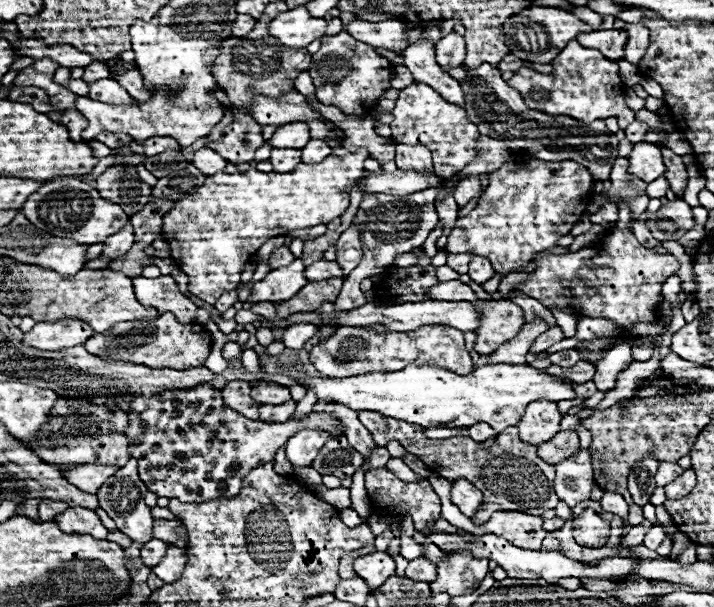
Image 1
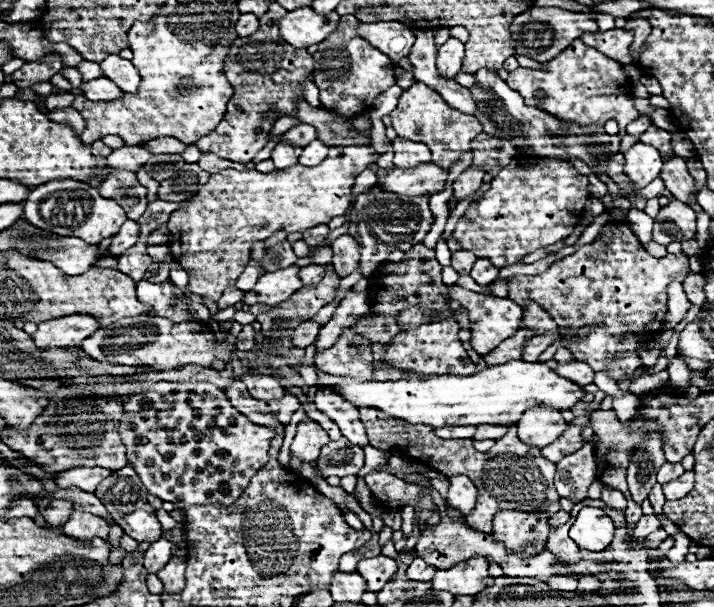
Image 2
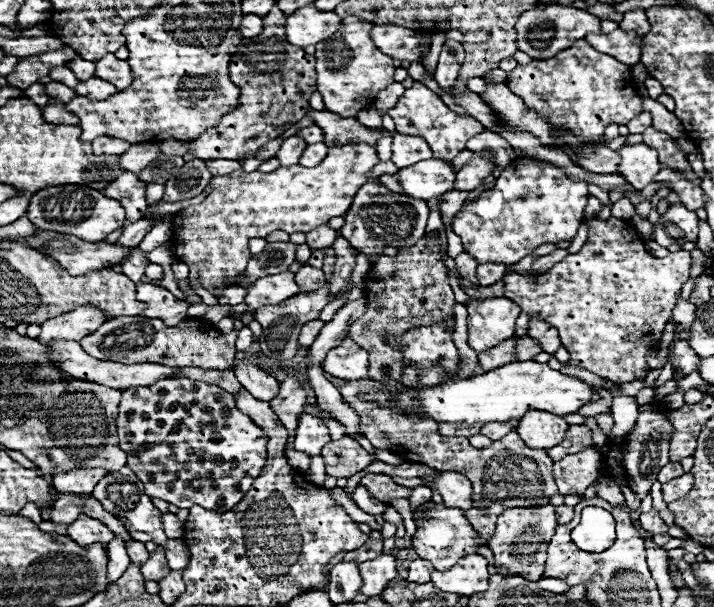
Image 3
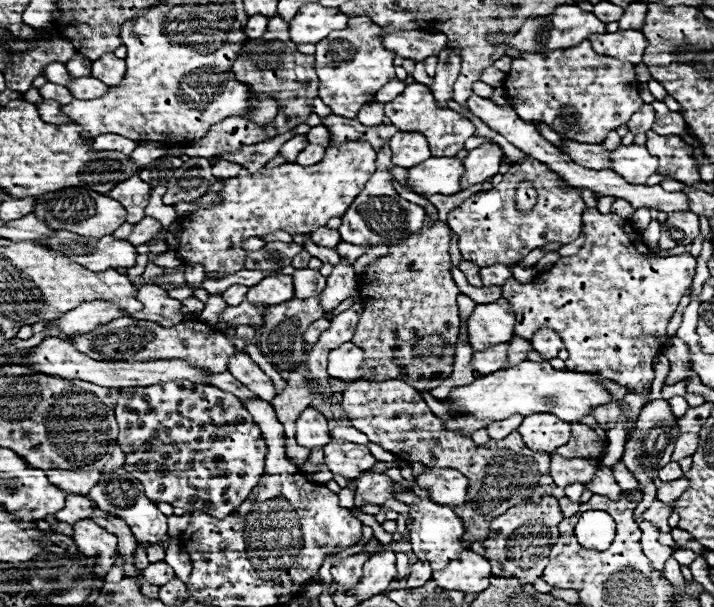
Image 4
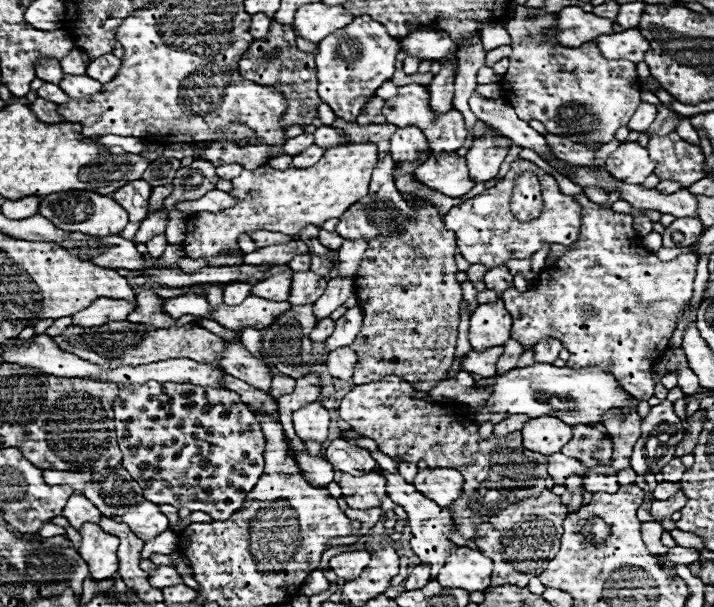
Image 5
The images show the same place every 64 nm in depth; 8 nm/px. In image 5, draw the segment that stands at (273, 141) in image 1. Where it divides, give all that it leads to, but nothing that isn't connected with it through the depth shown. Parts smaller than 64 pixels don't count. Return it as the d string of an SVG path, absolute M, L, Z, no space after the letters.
M318 126L316 132L314 132L314 142L318 146L324 146L324 150L326 150L328 146L344 144L346 140L344 140L344 136L336 128L332 128L332 126Z

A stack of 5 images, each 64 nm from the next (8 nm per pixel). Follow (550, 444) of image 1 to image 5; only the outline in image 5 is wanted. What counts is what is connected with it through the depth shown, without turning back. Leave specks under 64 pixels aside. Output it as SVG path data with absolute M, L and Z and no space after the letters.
M576 424L572 428L574 428L574 438L560 450L562 454L568 454L568 458L580 458L580 462L584 462L590 468L594 468L594 460L596 464L602 466L610 464L612 458L610 436L584 424Z

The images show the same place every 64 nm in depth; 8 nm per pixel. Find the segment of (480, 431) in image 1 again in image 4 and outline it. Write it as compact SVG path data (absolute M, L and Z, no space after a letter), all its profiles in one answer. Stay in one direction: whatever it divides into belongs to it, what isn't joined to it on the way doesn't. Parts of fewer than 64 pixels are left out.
M516 416L516 418L508 418L508 420L504 420L504 422L492 422L486 430L488 430L488 434L490 434L492 440L502 440L502 438L506 438L510 432L518 430L520 422L522 422L522 418Z

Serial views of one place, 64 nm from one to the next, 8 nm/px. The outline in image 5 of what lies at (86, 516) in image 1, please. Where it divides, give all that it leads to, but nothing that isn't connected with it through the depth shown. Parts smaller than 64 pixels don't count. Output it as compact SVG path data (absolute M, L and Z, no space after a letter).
M86 522L80 530L80 556L88 562L94 580L108 580L118 572L118 538L104 532L98 524Z

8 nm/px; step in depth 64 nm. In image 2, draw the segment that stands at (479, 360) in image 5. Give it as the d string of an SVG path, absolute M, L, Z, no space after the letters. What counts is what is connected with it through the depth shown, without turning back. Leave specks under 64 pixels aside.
M522 328L518 330L512 338L506 338L500 346L496 346L490 354L484 356L486 364L492 366L496 362L510 362L516 358L522 358L522 350L524 350L524 342L528 342L530 338L534 338L536 332L530 328Z

